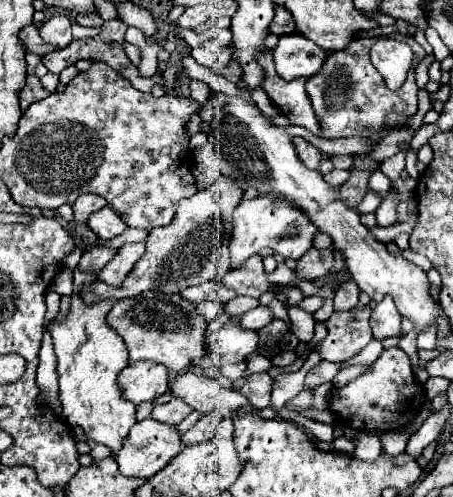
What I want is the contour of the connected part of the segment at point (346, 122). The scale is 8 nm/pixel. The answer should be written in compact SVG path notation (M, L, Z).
M361 37L349 43L349 47L341 51L327 53L327 59L321 67L321 71L307 79L307 95L313 103L315 115L321 123L321 137L325 139L339 139L339 137L365 137L381 141L391 131L403 129L403 125L387 127L387 117L399 115L399 117L413 117L417 113L417 85L415 75L409 73L407 81L401 89L391 91L383 77L375 71L375 67L369 61L369 49L377 37Z

